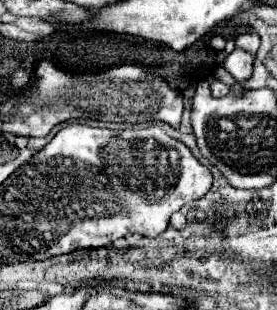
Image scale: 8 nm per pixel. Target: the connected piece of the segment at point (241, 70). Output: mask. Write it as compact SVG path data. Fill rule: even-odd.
M235 49L223 61L223 69L231 73L237 83L245 83L253 75L253 57L243 49Z

